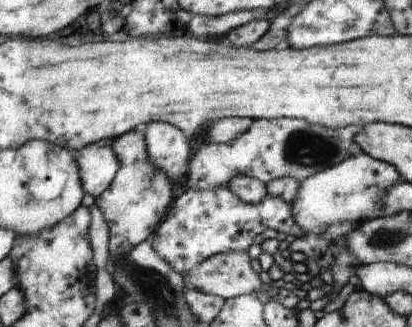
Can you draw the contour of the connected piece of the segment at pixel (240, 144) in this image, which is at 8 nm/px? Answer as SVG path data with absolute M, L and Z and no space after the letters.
M298 118L255 119L249 131L233 142L209 144L194 155L189 165L188 189L218 190L227 187L237 176L256 178L265 185L286 177L301 183L348 159L351 155L348 149L361 129L358 126L334 129Z

